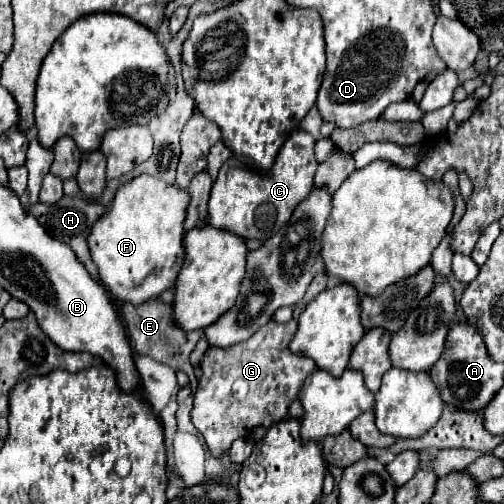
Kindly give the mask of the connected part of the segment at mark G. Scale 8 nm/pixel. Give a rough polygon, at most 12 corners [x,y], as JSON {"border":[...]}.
{"border":[[296,321],[208,347],[190,417],[214,457],[284,419]]}

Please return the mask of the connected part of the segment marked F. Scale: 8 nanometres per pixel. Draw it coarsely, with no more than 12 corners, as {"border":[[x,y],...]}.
{"border":[[118,187],[88,237],[100,279],[142,305],[184,263],[186,189]]}

